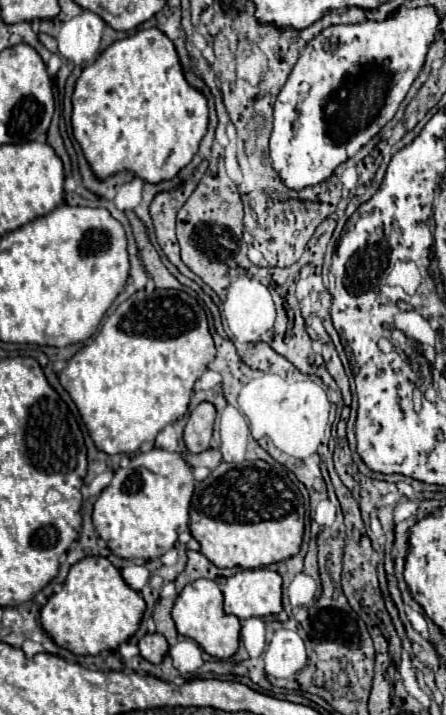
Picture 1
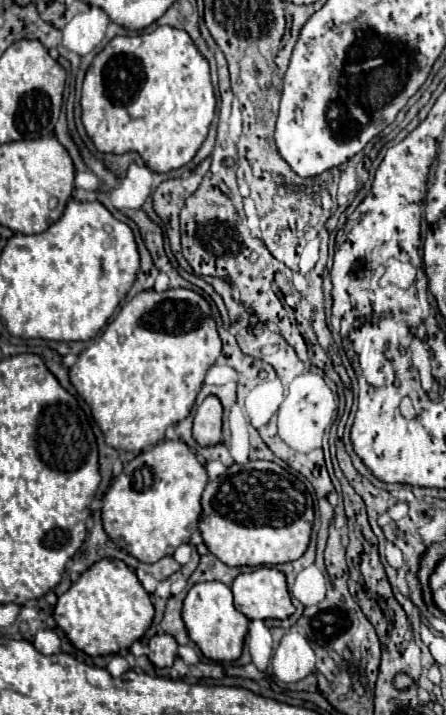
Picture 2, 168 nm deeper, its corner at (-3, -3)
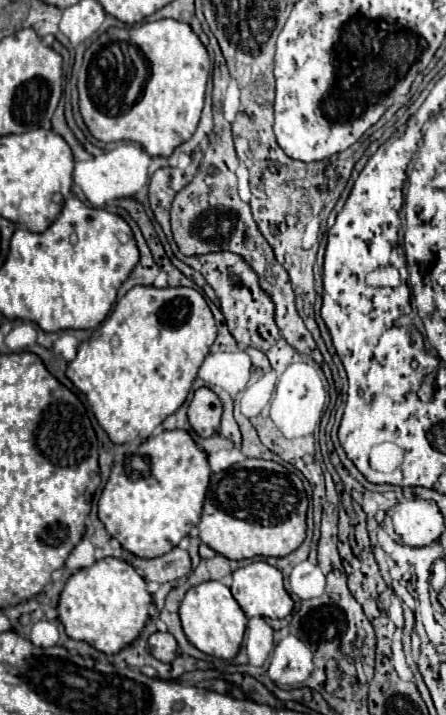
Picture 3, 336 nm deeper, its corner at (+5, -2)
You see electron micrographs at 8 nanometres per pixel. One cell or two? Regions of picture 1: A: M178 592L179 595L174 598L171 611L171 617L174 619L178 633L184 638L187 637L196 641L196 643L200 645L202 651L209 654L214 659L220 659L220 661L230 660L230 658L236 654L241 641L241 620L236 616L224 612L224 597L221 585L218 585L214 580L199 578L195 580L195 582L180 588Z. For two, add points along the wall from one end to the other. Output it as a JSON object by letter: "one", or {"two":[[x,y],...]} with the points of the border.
{"A":"one"}

